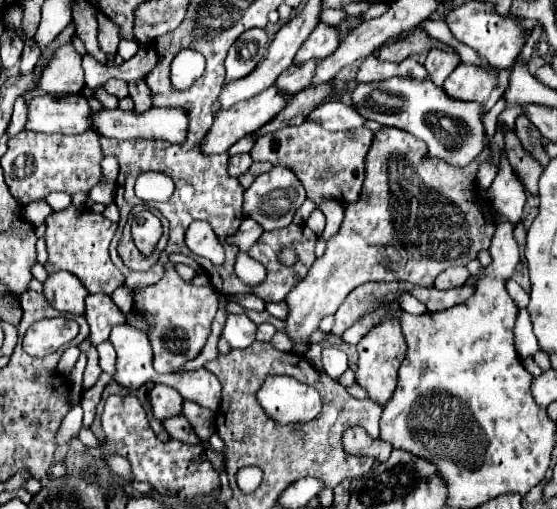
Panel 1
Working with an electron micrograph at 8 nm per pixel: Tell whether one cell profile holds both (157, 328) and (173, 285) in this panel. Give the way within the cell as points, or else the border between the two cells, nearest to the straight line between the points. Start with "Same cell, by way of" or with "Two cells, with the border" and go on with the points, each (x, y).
Same cell, by way of (166, 307)

